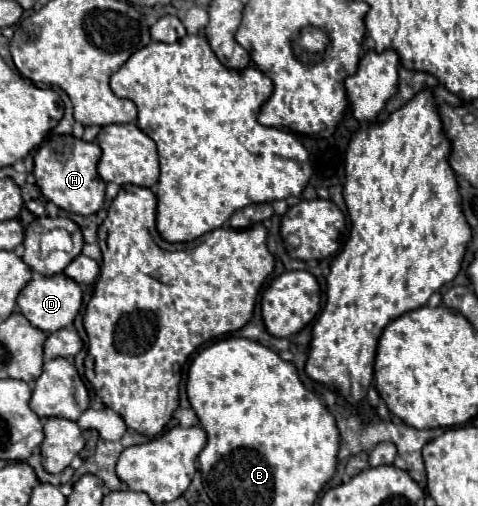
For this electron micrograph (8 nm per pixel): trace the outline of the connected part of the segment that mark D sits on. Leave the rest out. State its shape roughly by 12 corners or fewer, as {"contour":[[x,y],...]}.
{"contour":[[64,273],[32,279],[20,313],[40,331],[74,321],[82,289]]}

